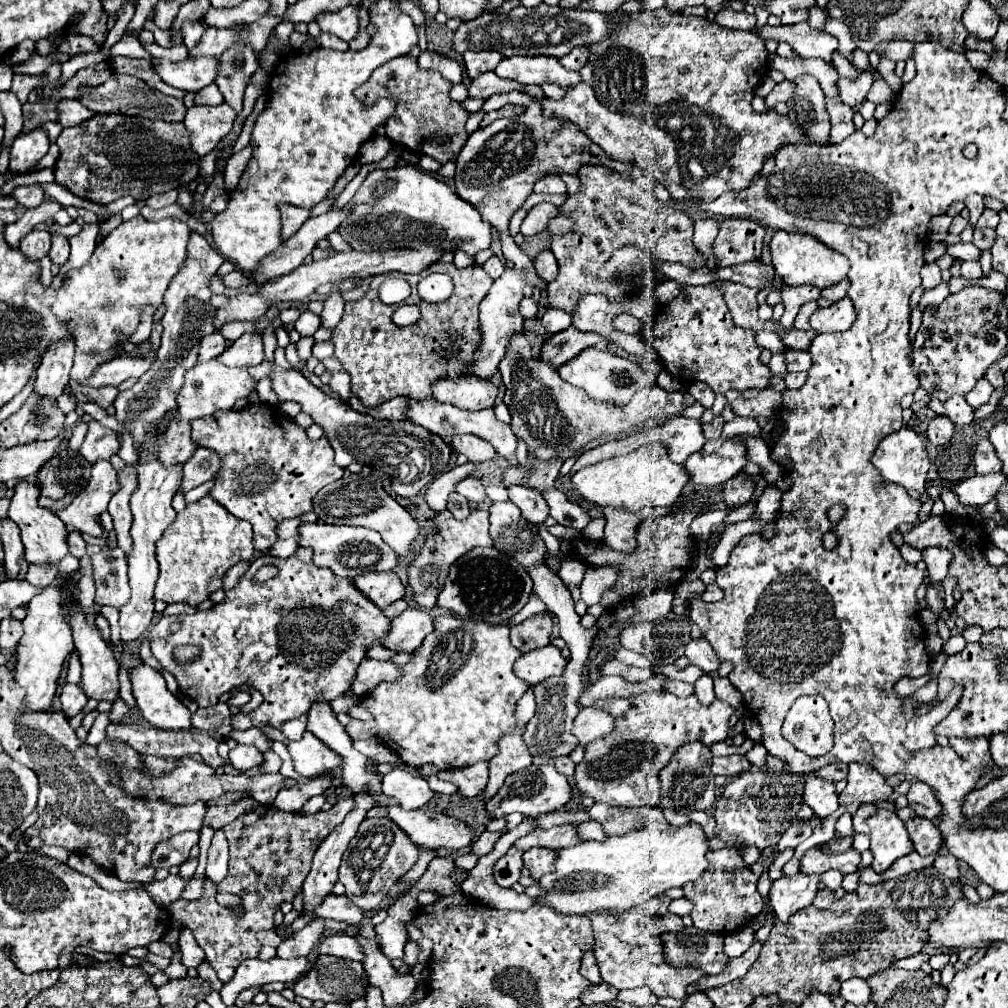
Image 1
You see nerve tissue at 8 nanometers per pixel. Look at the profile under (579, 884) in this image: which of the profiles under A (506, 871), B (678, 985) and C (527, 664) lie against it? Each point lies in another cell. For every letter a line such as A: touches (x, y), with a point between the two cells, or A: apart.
A: apart
B: touches (626, 909)
C: apart

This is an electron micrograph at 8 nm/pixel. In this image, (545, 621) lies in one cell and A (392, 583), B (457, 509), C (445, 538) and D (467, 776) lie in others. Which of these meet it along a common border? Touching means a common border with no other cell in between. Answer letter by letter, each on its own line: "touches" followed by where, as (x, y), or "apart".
A: apart
B: apart
C: apart
D: apart

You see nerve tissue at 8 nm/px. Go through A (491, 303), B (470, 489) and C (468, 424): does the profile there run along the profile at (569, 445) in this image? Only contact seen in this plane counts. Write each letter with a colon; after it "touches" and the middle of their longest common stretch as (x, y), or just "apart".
A: touches (506, 347)
B: apart
C: touches (513, 431)

